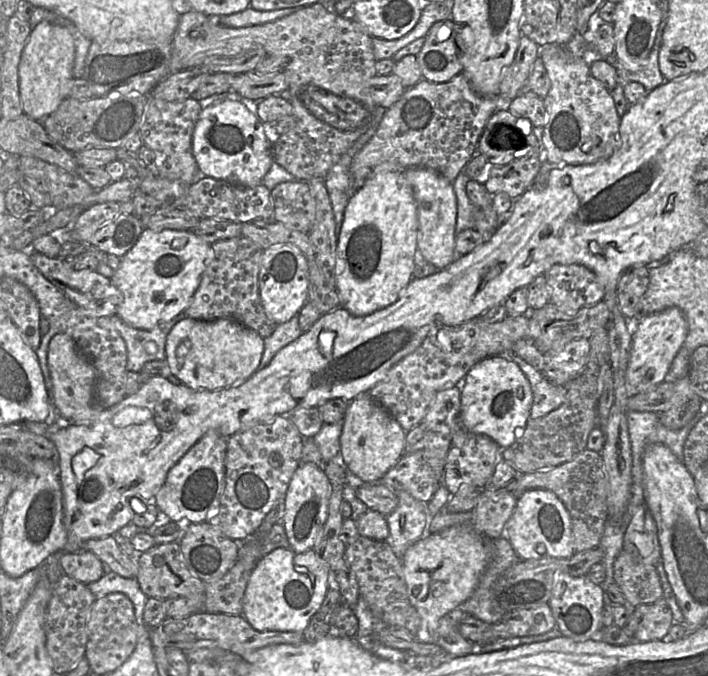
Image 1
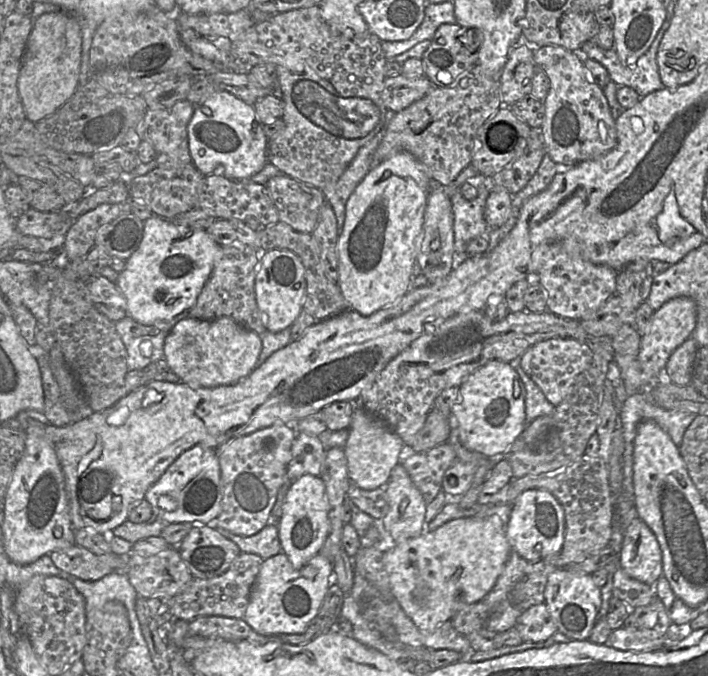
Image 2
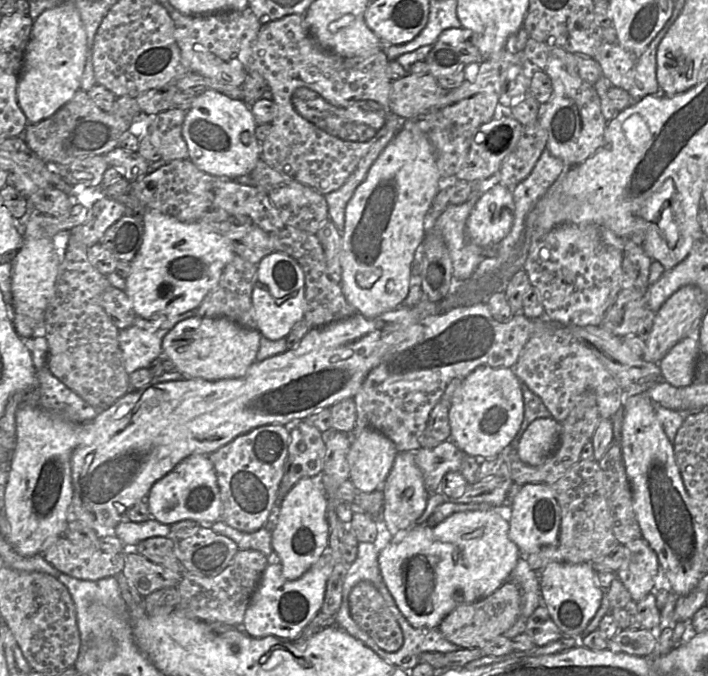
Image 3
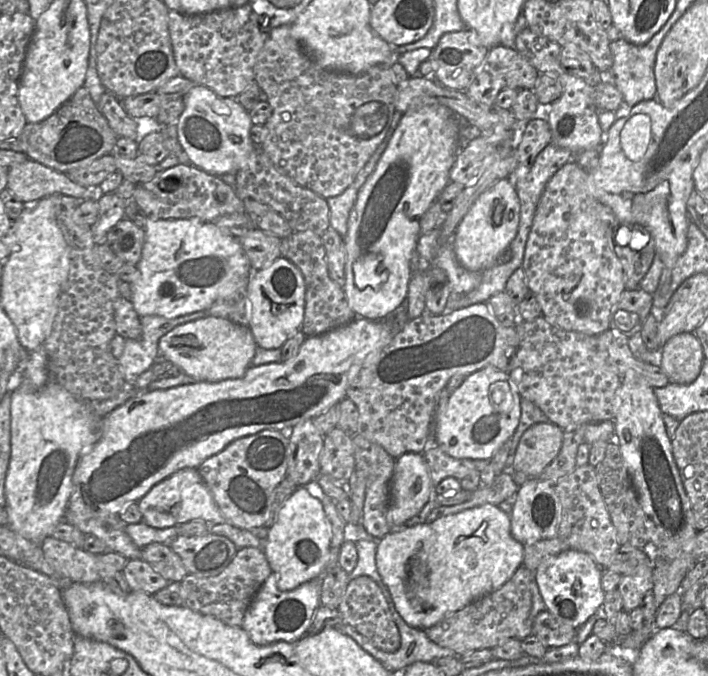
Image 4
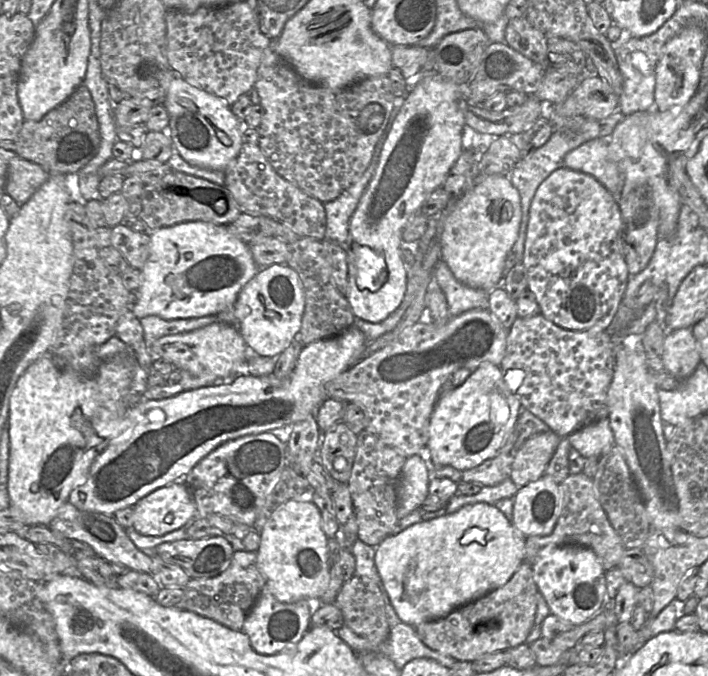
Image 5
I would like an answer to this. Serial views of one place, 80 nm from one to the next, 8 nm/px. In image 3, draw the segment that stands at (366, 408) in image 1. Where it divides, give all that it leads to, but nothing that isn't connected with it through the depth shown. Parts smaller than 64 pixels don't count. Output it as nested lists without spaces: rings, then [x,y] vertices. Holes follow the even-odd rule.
[[[371,428],[354,430],[351,433],[351,444],[347,454],[349,480],[362,492],[383,491],[383,483],[390,472],[397,453],[394,443],[382,433]]]

